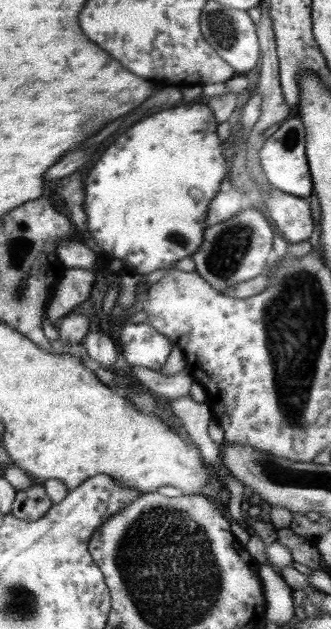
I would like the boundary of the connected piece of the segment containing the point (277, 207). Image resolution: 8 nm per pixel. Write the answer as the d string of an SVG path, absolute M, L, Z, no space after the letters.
M270 188L268 192L262 192L261 195L272 221L282 231L289 244L309 239L315 225L312 223L312 211L308 201L276 188Z

